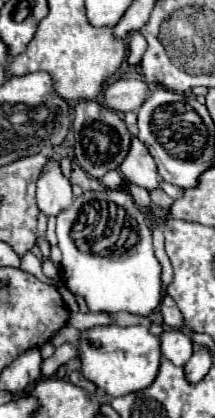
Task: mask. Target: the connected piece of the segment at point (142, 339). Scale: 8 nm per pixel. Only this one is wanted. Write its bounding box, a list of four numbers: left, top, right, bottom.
[74,326,162,398]

